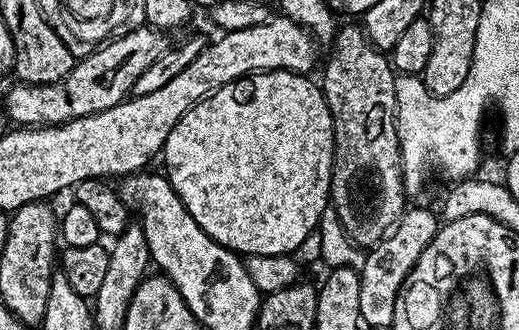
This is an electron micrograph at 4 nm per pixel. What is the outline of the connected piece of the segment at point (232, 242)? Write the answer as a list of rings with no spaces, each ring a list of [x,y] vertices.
[[[269,69],[266,73],[250,73],[237,81],[219,87],[214,93],[195,103],[182,115],[179,123],[167,135],[167,143],[163,150],[165,157],[164,176],[169,179],[169,186],[177,192],[179,199],[191,211],[195,223],[203,227],[203,231],[213,241],[226,245],[238,255],[289,255],[297,249],[309,236],[314,236],[320,226],[321,216],[327,212],[330,204],[329,184],[333,178],[333,120],[325,102],[325,95],[316,84],[309,82],[310,78],[304,73],[292,73],[286,69]]]

